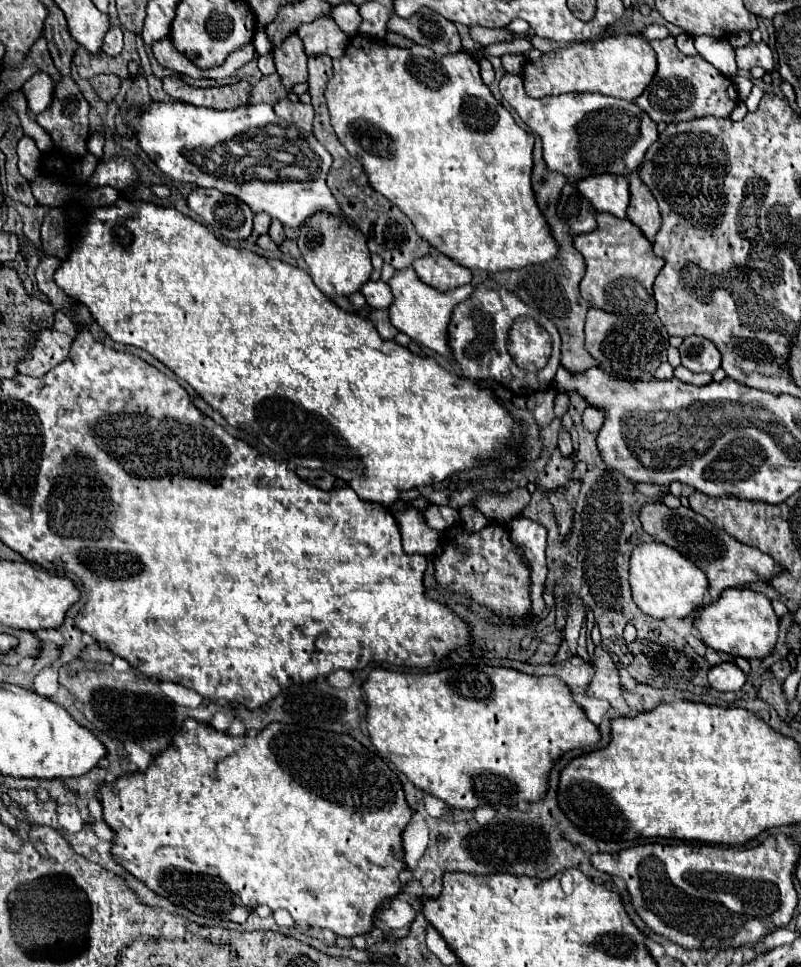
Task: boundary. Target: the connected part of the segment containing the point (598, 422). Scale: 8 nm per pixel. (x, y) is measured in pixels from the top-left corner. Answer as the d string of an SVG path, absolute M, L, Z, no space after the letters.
M588 407L582 414L582 425L590 432L598 432L604 423L605 415L603 411Z

